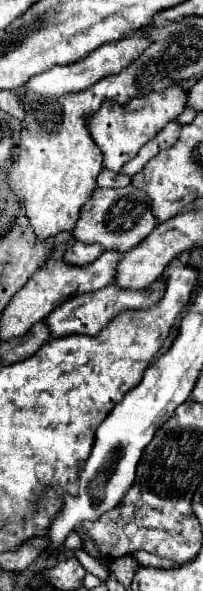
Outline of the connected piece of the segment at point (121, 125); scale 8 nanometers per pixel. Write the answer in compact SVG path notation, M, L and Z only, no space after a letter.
M171 85L165 93L149 95L151 101L147 101L147 97L141 95L131 99L127 105L119 105L117 101L103 101L95 113L89 113L85 117L89 133L103 153L103 167L111 171L121 171L121 167L127 161L131 161L137 155L137 151L147 141L151 141L169 121L173 121L187 105L187 91L181 85Z

